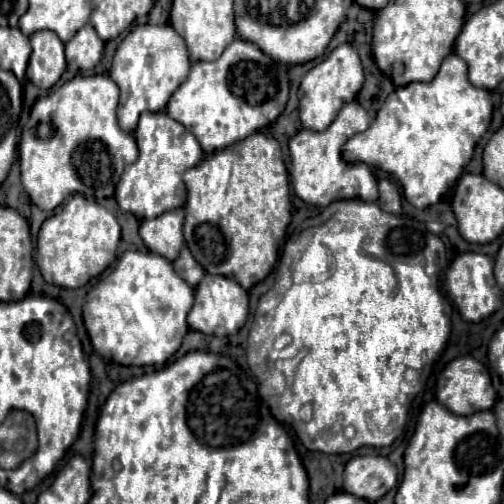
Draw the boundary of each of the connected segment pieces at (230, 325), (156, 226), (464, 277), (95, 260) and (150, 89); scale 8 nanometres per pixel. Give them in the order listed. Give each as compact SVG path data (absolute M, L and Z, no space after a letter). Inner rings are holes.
M204 275L202 283L196 287L196 301L192 311L188 313L188 325L190 329L200 331L204 335L228 337L244 327L248 319L248 309L248 291L242 289L234 279L222 275Z
M172 209L156 219L146 219L140 225L140 237L152 253L174 261L184 245L182 237L184 209Z
M480 253L458 255L446 273L444 287L446 287L448 295L452 297L452 301L456 303L460 315L472 323L478 323L480 319L492 315L500 305L500 293L502 291L496 285L496 279L492 273L492 259L488 255L480 255Z
M72 195L60 213L46 219L38 233L36 263L42 277L50 285L78 289L90 279L98 277L116 257L116 247L120 241L120 225L116 217L102 205L84 199L82 195Z
M138 25L118 45L110 77L120 87L118 123L124 131L132 133L138 125L138 117L144 111L166 111L170 95L186 81L190 69L188 51L184 39L170 25ZM170 63L178 63L178 69L170 69Z

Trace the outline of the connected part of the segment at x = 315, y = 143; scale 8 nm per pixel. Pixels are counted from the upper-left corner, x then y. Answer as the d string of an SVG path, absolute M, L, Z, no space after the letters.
M356 101L346 103L334 123L326 131L298 131L289 143L292 165L292 187L294 193L308 205L328 207L336 199L362 199L376 201L378 199L377 179L372 169L364 163L346 163L342 159L342 145L360 131L366 131L370 125L370 117L364 107Z

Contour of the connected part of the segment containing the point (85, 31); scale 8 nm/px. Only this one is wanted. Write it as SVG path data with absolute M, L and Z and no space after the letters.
M84 25L68 43L66 43L66 63L68 71L90 71L98 65L102 57L104 43L92 25Z

